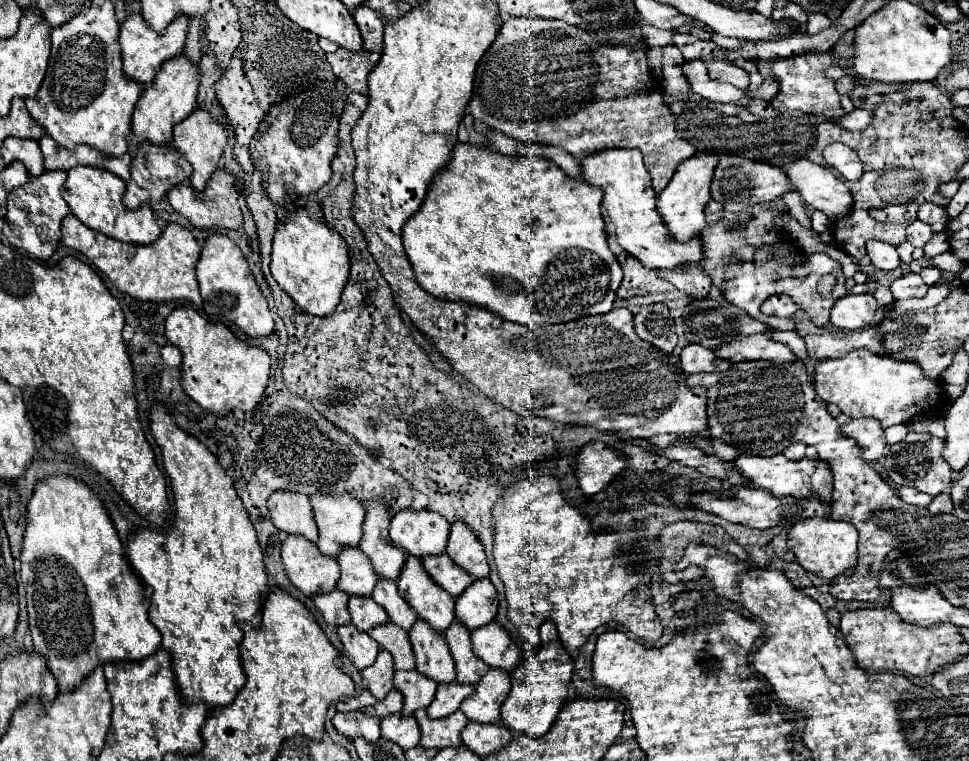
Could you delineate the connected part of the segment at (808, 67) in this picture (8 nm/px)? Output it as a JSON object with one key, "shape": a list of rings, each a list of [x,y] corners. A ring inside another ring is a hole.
{"shape":[[[811,53],[811,57],[795,57],[795,61],[769,61],[769,59],[757,59],[757,71],[763,77],[775,77],[779,83],[779,93],[777,93],[777,103],[771,103],[777,113],[783,113],[787,109],[799,109],[803,113],[813,113],[821,115],[825,119],[831,117],[841,117],[845,111],[839,103],[839,93],[835,91],[835,83],[825,77],[825,69],[831,67],[833,53]]]}

